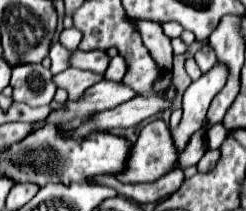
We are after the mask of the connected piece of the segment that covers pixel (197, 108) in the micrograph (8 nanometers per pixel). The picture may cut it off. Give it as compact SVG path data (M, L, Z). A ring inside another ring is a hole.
M216 64L208 74L204 74L200 80L192 82L186 88L182 96L182 112L184 112L182 120L176 128L170 128L178 154L184 152L192 134L202 128L208 106L224 84L226 84L226 68L222 68L222 64Z

